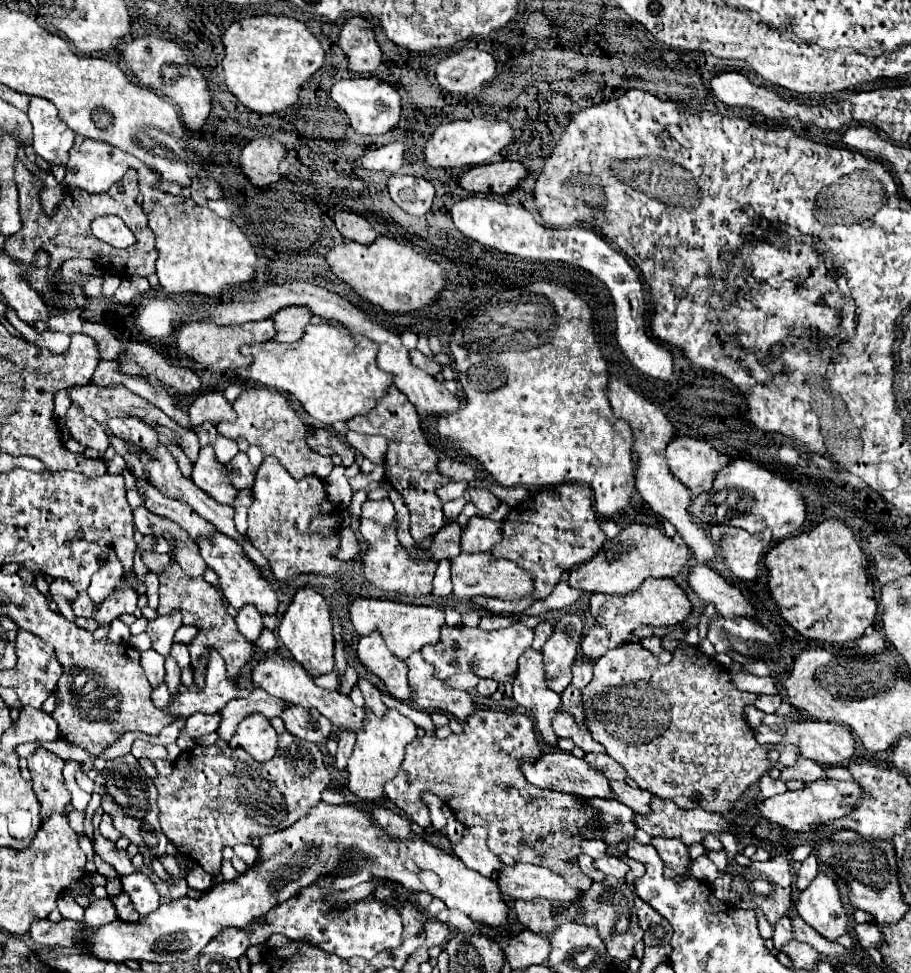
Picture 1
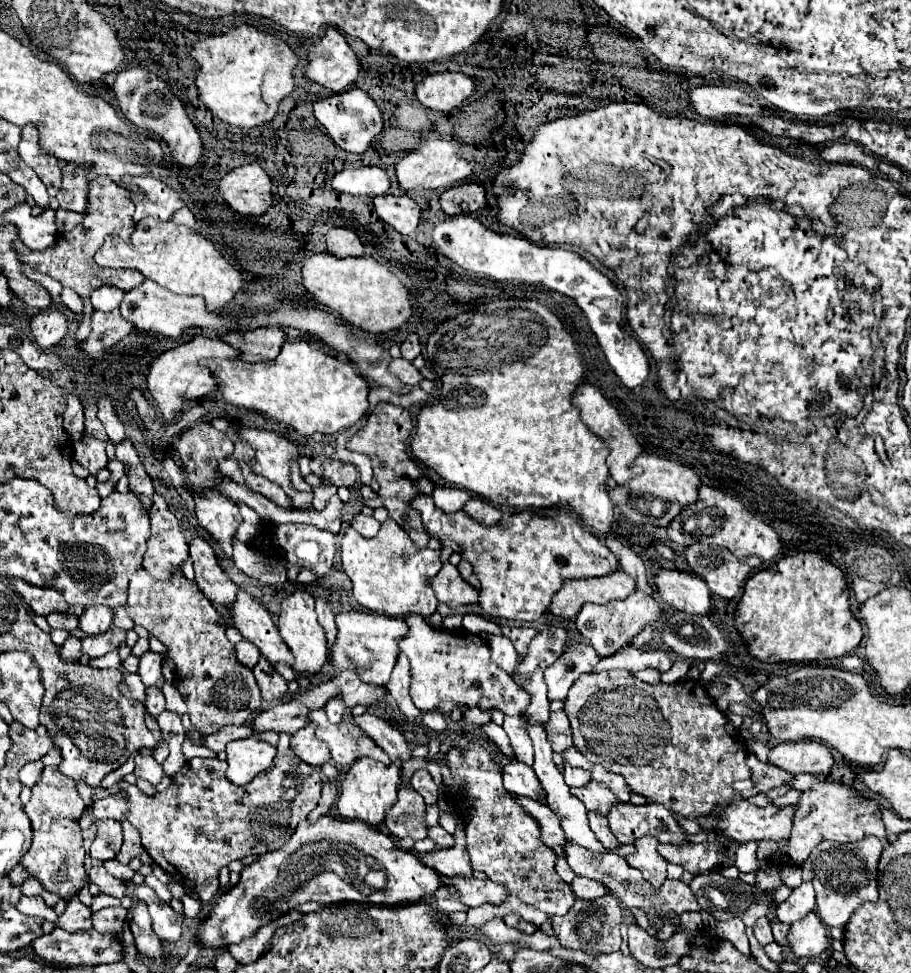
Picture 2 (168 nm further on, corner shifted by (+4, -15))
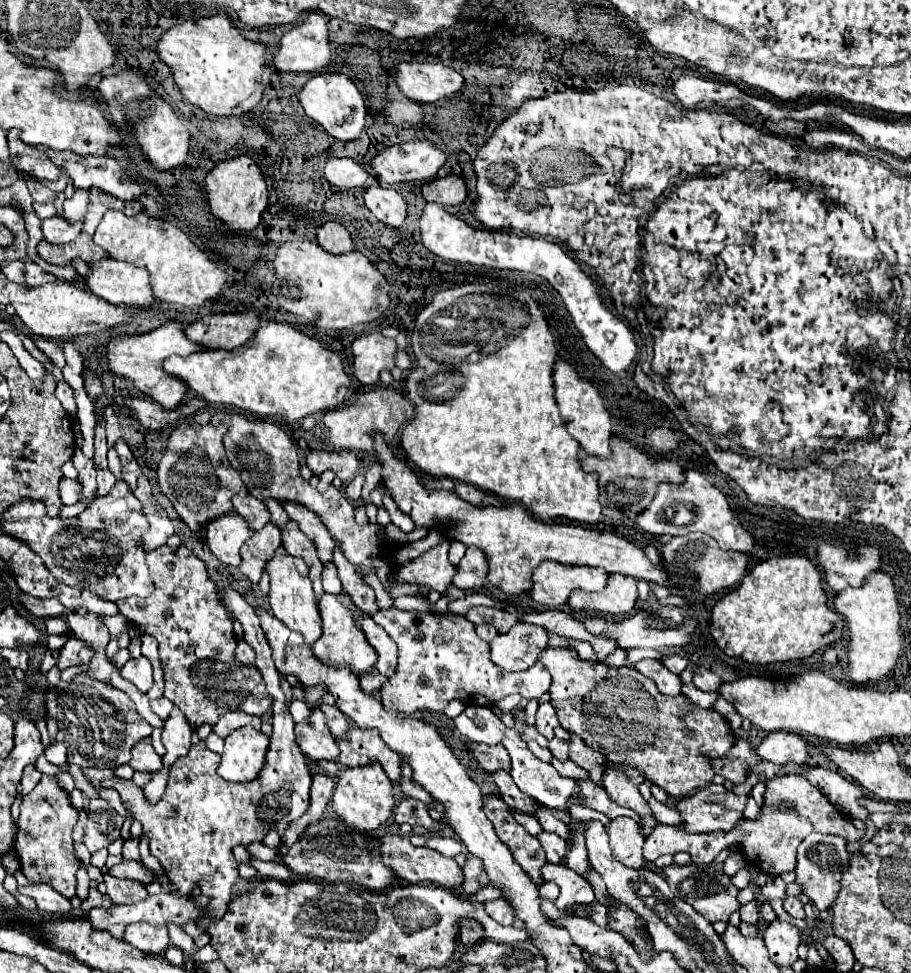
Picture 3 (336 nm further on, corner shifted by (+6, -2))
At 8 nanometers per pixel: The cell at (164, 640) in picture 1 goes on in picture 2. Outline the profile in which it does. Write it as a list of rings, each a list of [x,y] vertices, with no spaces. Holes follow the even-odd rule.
[[[148,650],[142,658],[140,658],[140,668],[138,668],[138,674],[144,682],[144,686],[154,686],[156,680],[162,676],[162,670],[160,670],[160,664],[162,664],[162,658],[160,654]]]

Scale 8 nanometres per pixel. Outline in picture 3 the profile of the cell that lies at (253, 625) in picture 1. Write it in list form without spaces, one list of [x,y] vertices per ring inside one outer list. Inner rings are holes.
[[[244,639],[238,641],[238,647],[236,647],[236,659],[238,659],[240,663],[244,663],[244,665],[254,665],[256,653],[254,653],[254,649],[252,649]]]

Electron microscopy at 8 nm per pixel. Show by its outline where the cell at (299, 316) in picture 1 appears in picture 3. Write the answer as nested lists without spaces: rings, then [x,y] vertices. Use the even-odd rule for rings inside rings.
[[[218,313],[206,315],[186,327],[188,339],[206,345],[208,349],[240,347],[258,331],[260,317],[256,313]]]

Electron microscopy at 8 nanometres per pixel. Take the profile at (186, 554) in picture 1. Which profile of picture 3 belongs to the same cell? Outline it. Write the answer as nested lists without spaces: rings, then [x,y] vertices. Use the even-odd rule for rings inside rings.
[[[144,475],[138,479],[138,487],[136,487],[134,495],[142,501],[144,513],[146,513],[148,523],[150,523],[150,531],[144,535],[144,551],[150,553],[150,551],[166,545],[166,541],[172,535],[176,535],[176,529],[174,529],[174,523],[170,521],[168,513],[164,513],[164,509],[154,499],[150,481]]]

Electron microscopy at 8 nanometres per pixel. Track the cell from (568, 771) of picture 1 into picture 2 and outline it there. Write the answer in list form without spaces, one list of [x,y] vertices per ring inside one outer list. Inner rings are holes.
[[[510,762],[502,768],[502,778],[504,778],[504,788],[512,794],[536,798],[544,796],[544,788],[540,788],[540,782],[536,780],[536,774],[530,766],[522,762]]]

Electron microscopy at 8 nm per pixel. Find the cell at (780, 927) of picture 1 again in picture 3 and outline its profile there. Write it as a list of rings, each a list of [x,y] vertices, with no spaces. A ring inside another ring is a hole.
[[[752,899],[752,901],[746,903],[746,905],[742,905],[742,909],[740,909],[742,921],[748,923],[748,925],[758,925],[758,921],[760,921],[760,911],[758,911],[758,907],[760,907],[760,903],[758,903],[756,899]]]

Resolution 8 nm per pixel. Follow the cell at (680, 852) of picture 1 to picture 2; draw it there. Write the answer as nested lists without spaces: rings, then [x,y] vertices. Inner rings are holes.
[[[644,836],[640,840],[634,840],[634,848],[636,852],[630,854],[626,862],[632,868],[640,870],[644,878],[656,888],[666,880],[666,866],[668,866],[668,862],[664,862],[662,856],[656,852],[658,840],[652,840],[652,836]]]

